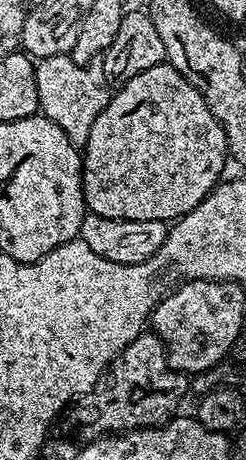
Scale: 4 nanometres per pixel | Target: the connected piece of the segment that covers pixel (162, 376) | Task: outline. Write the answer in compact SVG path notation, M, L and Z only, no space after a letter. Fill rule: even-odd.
M153 333L137 335L115 357L92 390L67 406L64 420L78 441L93 441L123 431L139 431L141 427L160 427L170 422L182 394L187 376L175 371L166 358L166 344Z

